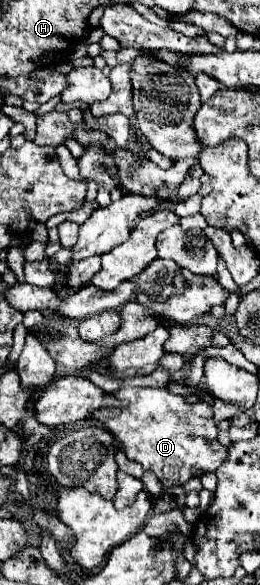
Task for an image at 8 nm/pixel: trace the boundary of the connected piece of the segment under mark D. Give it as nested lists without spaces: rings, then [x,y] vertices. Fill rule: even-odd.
[[[122,387],[112,393],[118,399],[126,399],[128,407],[122,411],[100,409],[90,417],[110,431],[120,451],[144,469],[156,473],[166,485],[182,485],[190,479],[190,473],[200,477],[202,473],[214,473],[226,457],[226,447],[216,439],[216,425],[212,421],[212,407],[208,403],[188,403],[184,395],[176,395],[170,389],[152,387]],[[190,423],[196,423],[194,427]],[[214,429],[214,433],[210,431]]]

